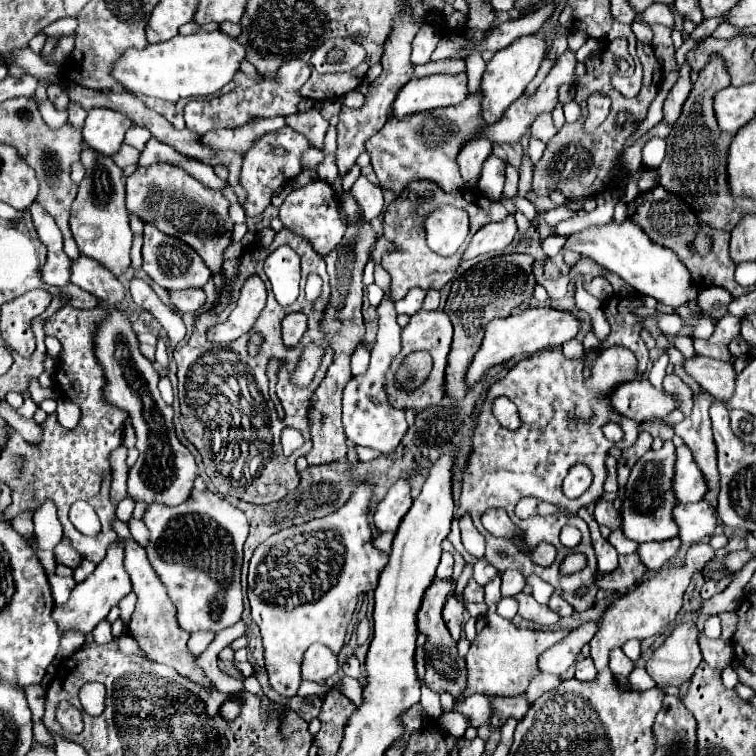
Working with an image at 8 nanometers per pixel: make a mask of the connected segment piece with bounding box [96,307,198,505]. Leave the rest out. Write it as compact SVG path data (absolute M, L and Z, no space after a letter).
M114 307L108 319L98 327L96 345L96 357L106 371L106 399L128 411L136 431L136 449L140 451L140 457L128 473L128 497L146 503L184 503L190 495L194 477L198 475L198 467L194 455L176 437L172 423L174 411L160 397L158 373L138 351L136 333L120 309Z

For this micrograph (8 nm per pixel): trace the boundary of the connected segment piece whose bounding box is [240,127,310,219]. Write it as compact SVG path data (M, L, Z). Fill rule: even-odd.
M284 127L282 131L276 131L269 135L264 135L264 139L260 139L246 155L244 155L244 163L242 163L242 171L240 171L240 185L246 191L246 201L244 201L244 213L246 217L256 217L260 215L268 205L270 199L274 195L274 191L278 187L282 187L284 183L288 183L290 179L294 179L300 171L302 171L302 155L308 151L308 141L302 133L294 131L292 127ZM280 147L286 153L276 155L274 149Z

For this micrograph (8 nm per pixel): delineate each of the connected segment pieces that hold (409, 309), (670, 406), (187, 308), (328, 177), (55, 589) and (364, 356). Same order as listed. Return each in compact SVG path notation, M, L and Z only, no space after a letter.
M410 289L408 295L396 303L396 313L406 313L406 315L418 313L422 309L424 297L426 297L424 289Z
M636 379L634 383L624 383L612 397L614 411L634 419L664 419L672 411L680 409L680 397L664 389L656 389L648 379Z
M182 289L182 291L168 291L172 305L178 313L194 313L198 307L204 305L206 295L202 289Z
M326 155L324 157L324 161L322 161L322 165L318 165L318 177L322 179L322 181L334 181L336 179L336 173L338 173L338 167L336 167L336 163L334 163L334 155Z
M50 573L48 581L50 581L50 587L52 587L52 597L54 597L56 605L64 605L68 601L72 589L74 589L74 579Z
M360 343L360 345L354 349L354 355L350 357L350 371L352 371L352 375L364 373L366 367L368 367L368 363L370 363L370 349L366 351L364 343Z

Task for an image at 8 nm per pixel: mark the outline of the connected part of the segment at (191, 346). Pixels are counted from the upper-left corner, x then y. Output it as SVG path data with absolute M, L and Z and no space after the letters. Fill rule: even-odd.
M286 227L276 233L272 245L264 247L264 251L272 251L272 247L280 247L280 245L288 245L300 255L302 277L306 277L308 273L318 273L324 279L324 295L318 301L308 303L306 299L298 299L292 307L288 307L288 311L302 311L310 319L310 323L307 325L307 328L310 327L310 329L306 330L298 347L288 349L282 343L280 323L286 315L286 309L280 307L274 297L268 297L268 303L262 309L254 329L250 333L242 335L240 339L226 343L226 345L214 345L206 339L210 321L220 319L220 315L216 315L210 307L200 317L196 317L194 333L190 335L188 343L184 347L180 347L178 351L174 351L174 359L178 363L178 397L180 397L180 407L182 407L182 429L184 429L186 437L190 439L190 443L200 451L210 481L216 485L216 489L222 495L232 495L232 497L238 497L240 501L264 503L264 505L282 499L294 487L298 487L298 471L294 467L294 459L304 455L310 449L310 433L308 433L310 431L310 425L308 425L310 409L308 407L310 407L312 395L314 395L312 389L314 389L314 385L318 385L318 381L324 379L324 371L330 367L330 363L334 359L334 349L330 347L328 339L322 332L322 317L324 317L324 309L326 309L328 297L330 297L326 265L322 263L318 253L310 247L310 243L306 243L302 237L298 237L296 233L292 233ZM254 333L262 335L262 345L260 345L260 351L252 357L252 355L248 355L248 341ZM310 341L324 347L324 361L322 361L322 367L318 369L314 381L306 389L296 389L290 385L286 373L290 371L290 363L298 361L302 347ZM270 359L284 361L282 369L278 371L276 387L278 387L278 397L286 411L286 423L276 417L274 405L268 395L266 363ZM286 425L296 425L296 429L302 431L304 441L306 441L298 449L298 453L290 455L290 457L284 457L282 447L280 447L280 431ZM214 441L216 441L216 455L212 451Z

